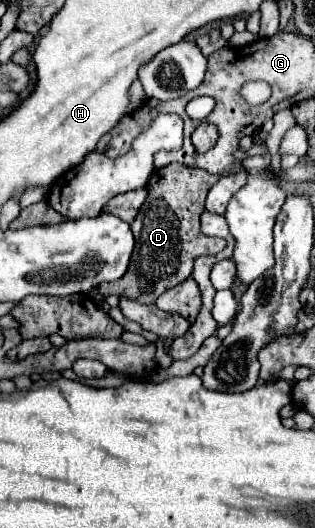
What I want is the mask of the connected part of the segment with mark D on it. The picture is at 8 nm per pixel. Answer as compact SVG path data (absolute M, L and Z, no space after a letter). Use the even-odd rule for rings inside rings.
M178 163L156 169L148 181L148 199L130 225L136 239L130 267L118 281L101 283L99 293L104 297L112 293L118 297L124 295L128 299L154 305L166 289L178 285L178 261L194 261L200 255L220 253L226 247L226 241L218 237L208 237L200 231L200 215L204 211L206 193L218 179L218 175L210 175L206 171ZM162 195L170 201L162 201Z

